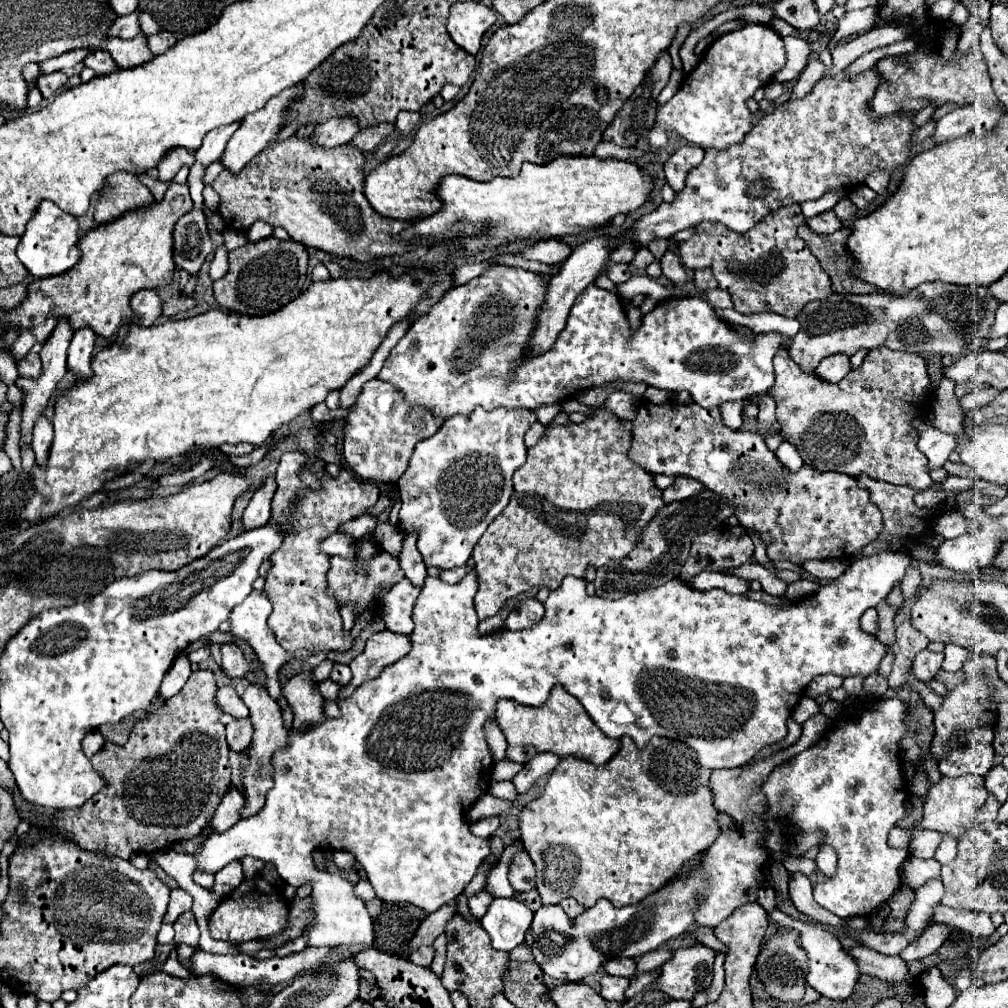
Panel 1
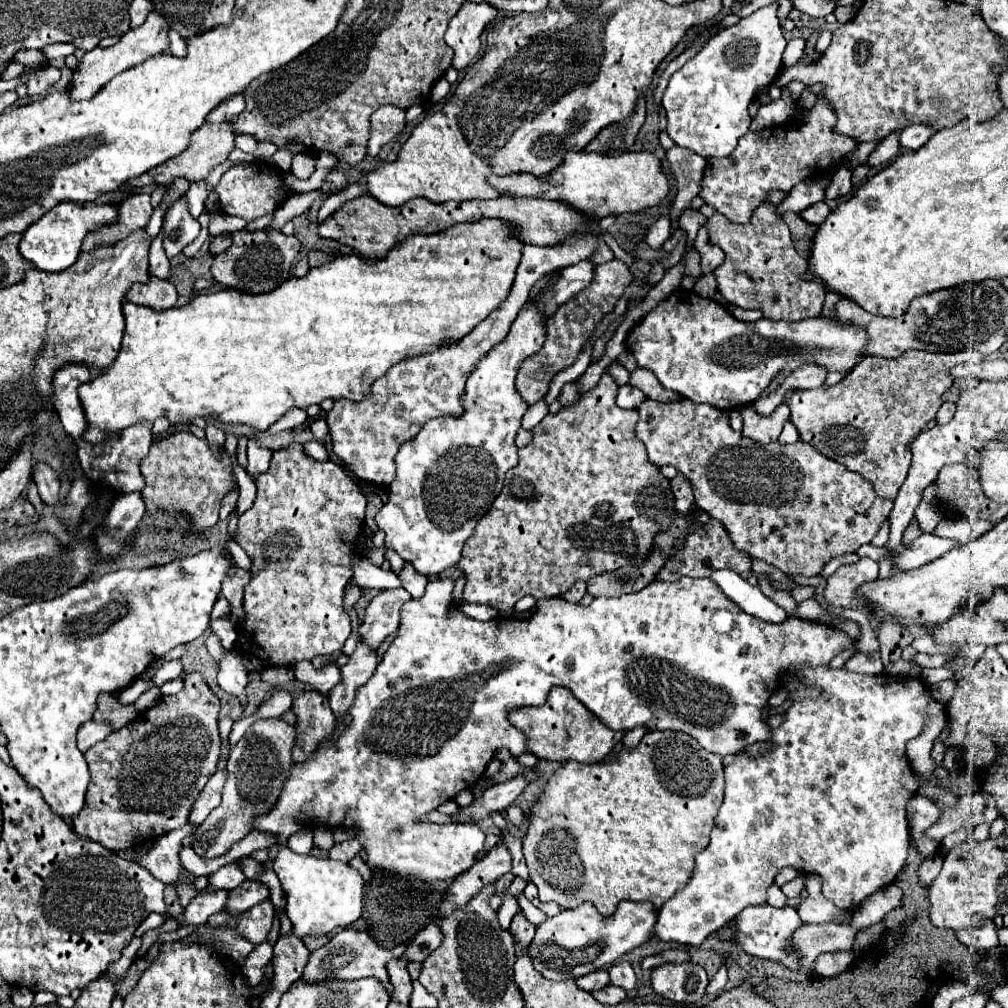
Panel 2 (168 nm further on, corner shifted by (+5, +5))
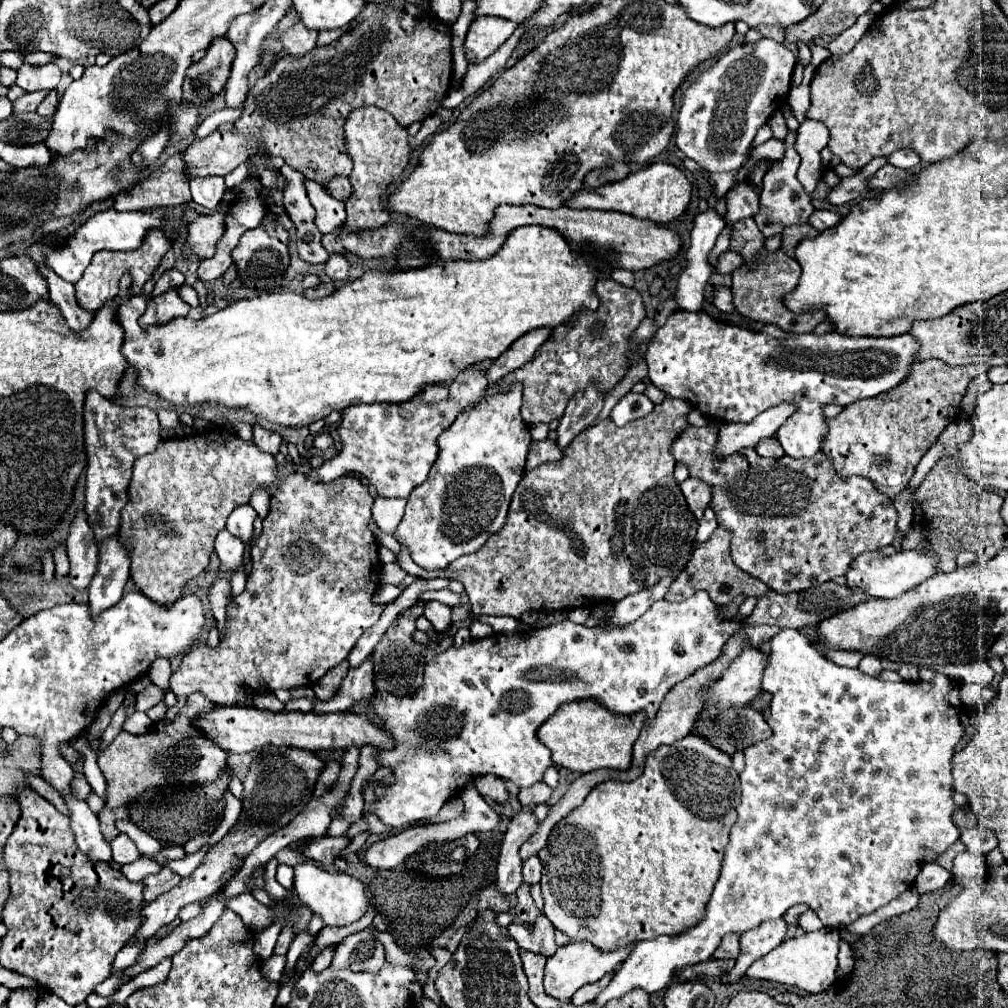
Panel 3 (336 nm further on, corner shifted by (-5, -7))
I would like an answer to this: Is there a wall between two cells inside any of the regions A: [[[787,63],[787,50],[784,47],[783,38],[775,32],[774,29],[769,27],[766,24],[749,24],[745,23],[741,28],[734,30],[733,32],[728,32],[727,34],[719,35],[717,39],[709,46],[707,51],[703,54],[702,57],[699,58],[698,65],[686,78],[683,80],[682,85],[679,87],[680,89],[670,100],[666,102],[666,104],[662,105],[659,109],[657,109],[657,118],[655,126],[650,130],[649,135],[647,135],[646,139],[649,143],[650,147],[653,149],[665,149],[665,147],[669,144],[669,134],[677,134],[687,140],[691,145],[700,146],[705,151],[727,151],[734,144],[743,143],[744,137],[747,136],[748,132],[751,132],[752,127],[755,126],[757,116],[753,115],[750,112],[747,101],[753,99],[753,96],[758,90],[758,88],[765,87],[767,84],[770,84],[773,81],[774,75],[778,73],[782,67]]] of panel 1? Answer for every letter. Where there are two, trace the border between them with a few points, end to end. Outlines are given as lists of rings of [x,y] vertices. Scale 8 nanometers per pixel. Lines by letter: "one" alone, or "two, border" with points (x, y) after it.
A: one

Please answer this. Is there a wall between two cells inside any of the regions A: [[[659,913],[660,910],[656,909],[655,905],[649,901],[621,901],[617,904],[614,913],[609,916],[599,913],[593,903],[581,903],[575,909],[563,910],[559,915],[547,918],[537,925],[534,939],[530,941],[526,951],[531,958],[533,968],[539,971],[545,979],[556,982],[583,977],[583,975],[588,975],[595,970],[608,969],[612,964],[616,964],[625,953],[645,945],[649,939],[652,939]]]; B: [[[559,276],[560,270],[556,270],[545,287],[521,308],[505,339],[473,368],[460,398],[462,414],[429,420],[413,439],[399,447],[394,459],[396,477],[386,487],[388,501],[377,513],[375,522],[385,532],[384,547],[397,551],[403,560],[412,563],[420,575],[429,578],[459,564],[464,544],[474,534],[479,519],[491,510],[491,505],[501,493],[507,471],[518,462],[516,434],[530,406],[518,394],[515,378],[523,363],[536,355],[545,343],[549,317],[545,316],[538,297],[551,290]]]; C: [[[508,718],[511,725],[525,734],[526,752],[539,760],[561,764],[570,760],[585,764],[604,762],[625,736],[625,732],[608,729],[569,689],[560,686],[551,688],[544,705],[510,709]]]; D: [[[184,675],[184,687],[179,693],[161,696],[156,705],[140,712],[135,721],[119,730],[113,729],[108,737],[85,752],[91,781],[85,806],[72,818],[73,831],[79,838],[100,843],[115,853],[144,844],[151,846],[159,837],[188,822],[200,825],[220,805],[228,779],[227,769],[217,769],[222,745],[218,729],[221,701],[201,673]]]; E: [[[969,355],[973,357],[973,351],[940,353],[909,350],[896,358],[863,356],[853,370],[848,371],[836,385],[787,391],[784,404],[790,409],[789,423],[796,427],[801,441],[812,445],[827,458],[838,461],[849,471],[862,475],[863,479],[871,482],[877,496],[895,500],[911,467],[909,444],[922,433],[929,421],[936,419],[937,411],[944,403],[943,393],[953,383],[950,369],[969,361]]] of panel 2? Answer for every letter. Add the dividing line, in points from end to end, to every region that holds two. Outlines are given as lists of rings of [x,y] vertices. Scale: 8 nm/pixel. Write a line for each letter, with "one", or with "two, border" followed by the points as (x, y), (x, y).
A: one
B: one
C: one
D: two, border (216, 768), (192, 806), (188, 821)
E: one

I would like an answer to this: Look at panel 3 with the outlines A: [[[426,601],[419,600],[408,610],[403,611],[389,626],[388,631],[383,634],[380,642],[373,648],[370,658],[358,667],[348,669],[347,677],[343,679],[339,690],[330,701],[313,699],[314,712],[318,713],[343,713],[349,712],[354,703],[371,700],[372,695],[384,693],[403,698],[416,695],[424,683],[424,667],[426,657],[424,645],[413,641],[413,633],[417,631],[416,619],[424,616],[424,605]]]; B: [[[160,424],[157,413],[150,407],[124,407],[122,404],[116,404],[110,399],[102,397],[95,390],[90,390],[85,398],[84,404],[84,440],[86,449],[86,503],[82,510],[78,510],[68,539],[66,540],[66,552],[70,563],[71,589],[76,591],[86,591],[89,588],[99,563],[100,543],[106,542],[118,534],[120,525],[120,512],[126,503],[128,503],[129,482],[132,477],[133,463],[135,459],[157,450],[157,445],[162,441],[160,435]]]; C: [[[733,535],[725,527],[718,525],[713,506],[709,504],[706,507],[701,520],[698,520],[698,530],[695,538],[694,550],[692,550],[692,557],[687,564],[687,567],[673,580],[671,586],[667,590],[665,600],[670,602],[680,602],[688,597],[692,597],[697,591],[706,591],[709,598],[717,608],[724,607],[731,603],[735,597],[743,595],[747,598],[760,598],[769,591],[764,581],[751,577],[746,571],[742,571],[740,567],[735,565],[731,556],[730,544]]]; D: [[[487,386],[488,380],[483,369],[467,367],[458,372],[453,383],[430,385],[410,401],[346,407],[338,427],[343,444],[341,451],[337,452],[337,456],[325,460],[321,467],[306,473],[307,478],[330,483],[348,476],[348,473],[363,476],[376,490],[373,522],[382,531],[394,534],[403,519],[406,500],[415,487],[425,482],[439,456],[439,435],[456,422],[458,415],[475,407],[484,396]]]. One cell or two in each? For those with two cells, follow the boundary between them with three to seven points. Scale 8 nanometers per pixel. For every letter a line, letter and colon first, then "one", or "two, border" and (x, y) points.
A: two, border (370, 657), (373, 670), (372, 685), (375, 692)
B: two, border (83, 509), (87, 524), (92, 529), (97, 546)
C: two, border (718, 525), (707, 538), (695, 545)
D: two, border (376, 494), (401, 497), (405, 500)

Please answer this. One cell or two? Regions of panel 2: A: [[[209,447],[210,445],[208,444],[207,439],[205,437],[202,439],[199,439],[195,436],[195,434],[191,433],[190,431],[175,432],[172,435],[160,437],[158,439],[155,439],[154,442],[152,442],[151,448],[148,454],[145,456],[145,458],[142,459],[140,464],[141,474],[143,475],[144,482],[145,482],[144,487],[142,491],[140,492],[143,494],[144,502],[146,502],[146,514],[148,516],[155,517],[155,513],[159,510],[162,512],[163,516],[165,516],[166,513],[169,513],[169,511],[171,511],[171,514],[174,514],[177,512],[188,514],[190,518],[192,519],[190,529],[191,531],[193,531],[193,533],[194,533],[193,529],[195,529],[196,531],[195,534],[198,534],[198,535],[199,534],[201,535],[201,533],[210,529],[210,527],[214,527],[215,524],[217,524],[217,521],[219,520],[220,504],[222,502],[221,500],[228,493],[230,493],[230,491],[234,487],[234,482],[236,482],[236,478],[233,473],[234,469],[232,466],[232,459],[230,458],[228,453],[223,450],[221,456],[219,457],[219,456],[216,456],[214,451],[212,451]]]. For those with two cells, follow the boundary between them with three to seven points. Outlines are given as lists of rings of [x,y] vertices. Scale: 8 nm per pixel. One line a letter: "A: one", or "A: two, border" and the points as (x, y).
A: one

